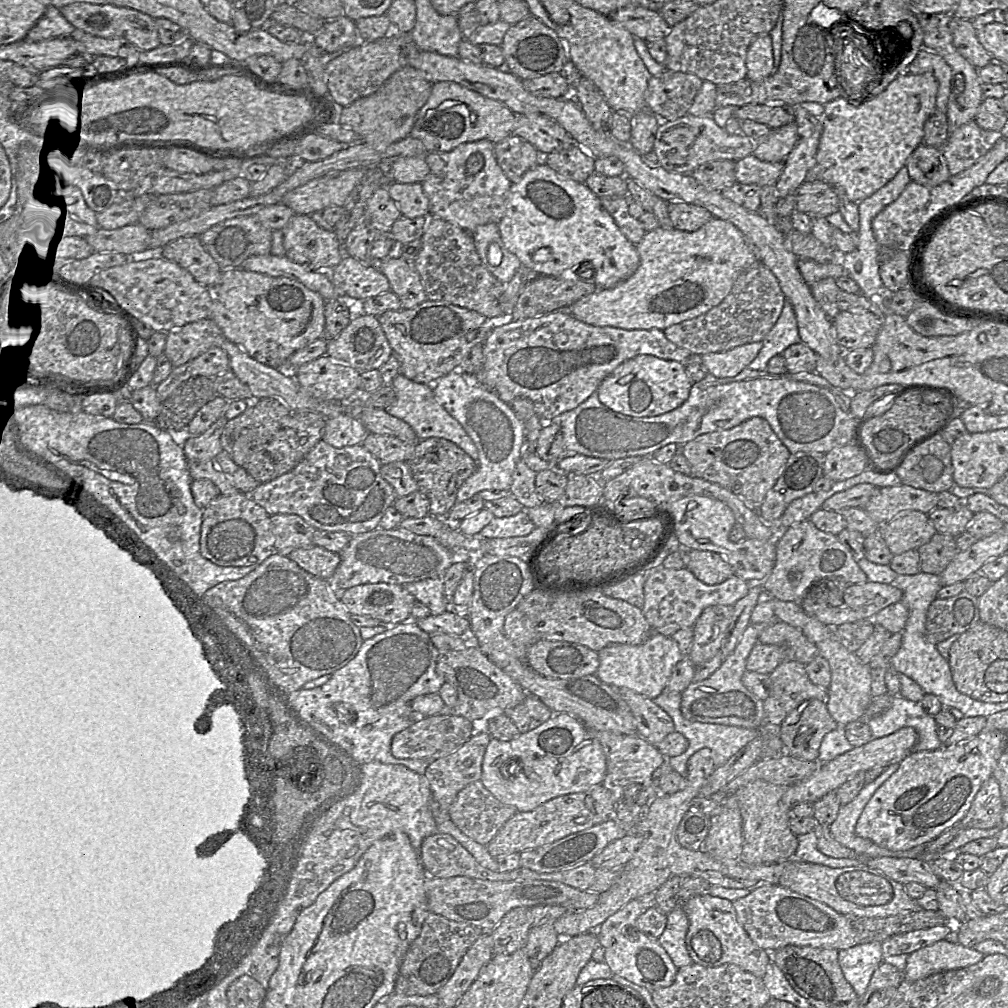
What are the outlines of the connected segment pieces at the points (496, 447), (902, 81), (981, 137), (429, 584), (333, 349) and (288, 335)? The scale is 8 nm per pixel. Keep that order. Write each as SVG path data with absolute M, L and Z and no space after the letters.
M457 370L442 376L432 385L436 401L462 425L478 451L477 469L459 488L456 503L483 490L509 490L512 474L526 447L524 425L511 406L474 382L473 377Z
M903 73L883 92L862 102L839 97L825 104L822 134L809 178L830 184L854 203L873 195L922 144L924 124L936 110L937 92L938 81L931 73Z
M975 120L952 130L941 147L950 175L957 175L975 164L1003 135L1004 131L980 128Z
M425 579L400 585L403 585L417 601L425 604L430 609L431 615L440 615L451 608L450 603L444 595L444 583L442 579Z
M358 311L341 333L328 341L325 353L359 373L378 370L392 354L378 318Z
M228 268L222 270L213 296L208 318L218 325L225 339L272 368L285 368L287 359L294 352L323 337L326 300L298 281Z

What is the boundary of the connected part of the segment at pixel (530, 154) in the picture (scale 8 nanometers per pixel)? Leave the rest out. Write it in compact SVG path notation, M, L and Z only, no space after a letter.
M516 135L494 144L494 153L511 184L519 182L529 170L543 161L542 154L531 143Z

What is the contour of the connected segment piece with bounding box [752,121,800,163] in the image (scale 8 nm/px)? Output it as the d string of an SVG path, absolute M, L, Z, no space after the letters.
M791 122L777 129L772 129L769 136L756 143L753 155L766 162L783 162L793 150L800 137L796 122Z

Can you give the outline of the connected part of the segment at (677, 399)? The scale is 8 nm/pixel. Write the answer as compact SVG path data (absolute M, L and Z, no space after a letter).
M638 355L620 364L597 389L599 401L608 409L632 417L653 417L670 412L683 404L689 396L693 382L688 377L685 364L661 359L653 355Z

